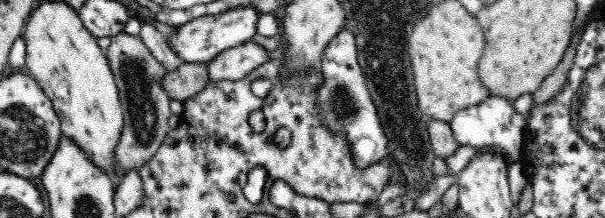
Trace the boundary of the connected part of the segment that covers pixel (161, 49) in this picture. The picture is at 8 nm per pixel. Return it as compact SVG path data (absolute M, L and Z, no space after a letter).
M152 21L141 24L138 34L141 42L148 46L151 54L165 67L166 72L173 72L181 66L182 58L179 58L174 50L168 46L165 34L155 30Z

